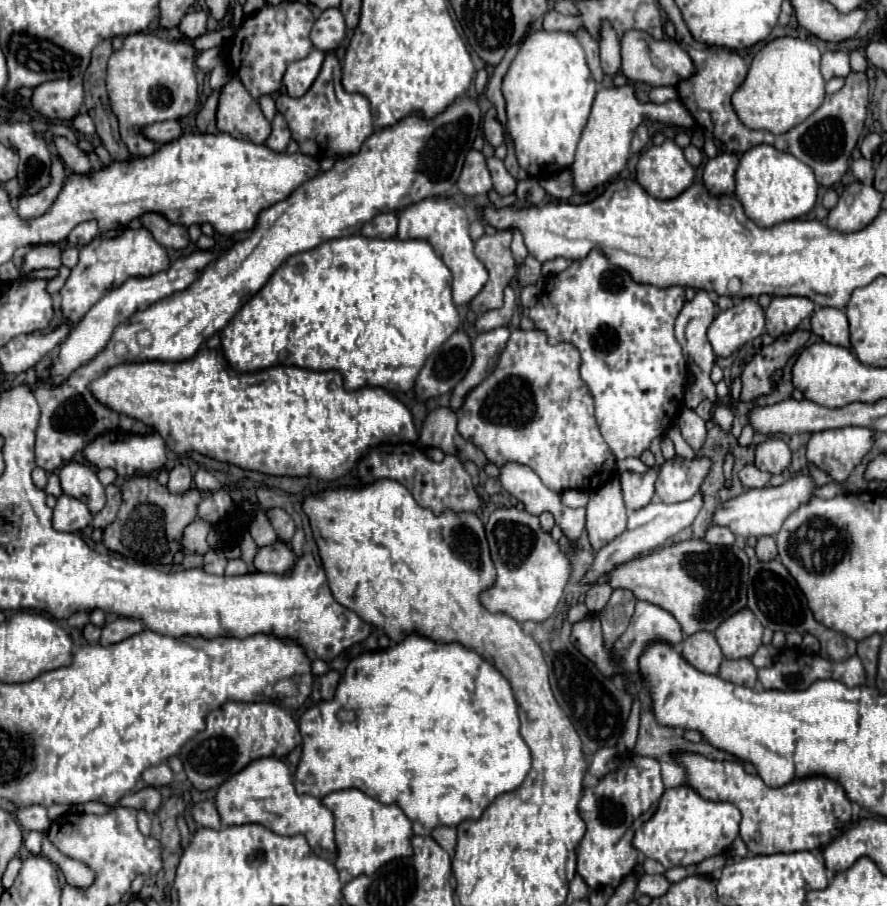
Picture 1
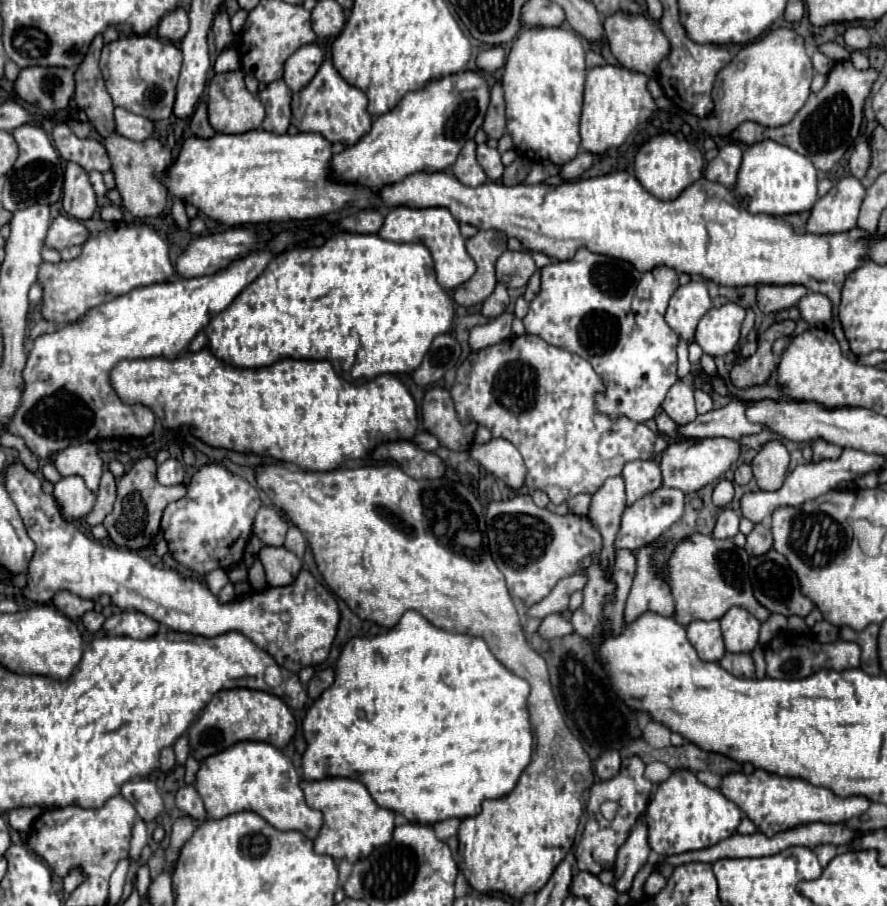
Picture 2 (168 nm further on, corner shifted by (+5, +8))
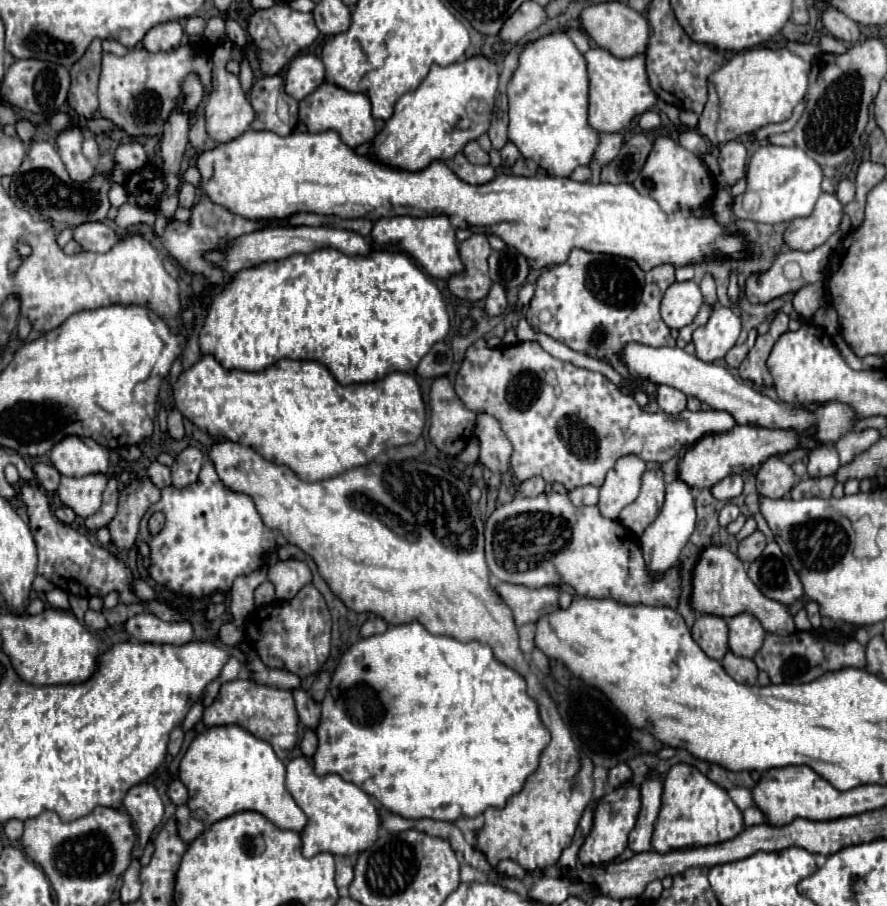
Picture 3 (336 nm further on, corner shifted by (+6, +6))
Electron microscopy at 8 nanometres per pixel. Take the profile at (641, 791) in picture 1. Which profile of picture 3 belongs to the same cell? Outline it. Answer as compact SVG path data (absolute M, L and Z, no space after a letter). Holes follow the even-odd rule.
M632 783L604 795L594 813L594 827L590 835L586 837L584 845L580 847L580 853L578 853L580 863L582 865L604 865L620 857L628 845L628 833L632 831L636 823L638 811L640 811L640 791Z

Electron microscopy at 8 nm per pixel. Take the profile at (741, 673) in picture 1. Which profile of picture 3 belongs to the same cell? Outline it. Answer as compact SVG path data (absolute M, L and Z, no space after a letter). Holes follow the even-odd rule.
M726 653L722 659L722 665L726 669L726 673L734 679L740 681L744 685L756 685L758 679L758 667L752 659L746 657L738 657L734 653Z

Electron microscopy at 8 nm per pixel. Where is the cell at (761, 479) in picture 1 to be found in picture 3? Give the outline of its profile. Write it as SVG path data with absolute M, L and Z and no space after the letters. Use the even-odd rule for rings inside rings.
M732 475L732 477L726 477L726 479L722 479L722 481L718 481L712 489L710 489L710 493L712 493L712 497L716 497L716 499L722 499L722 501L730 501L730 499L734 499L734 497L738 497L740 493L742 493L742 477L740 475Z

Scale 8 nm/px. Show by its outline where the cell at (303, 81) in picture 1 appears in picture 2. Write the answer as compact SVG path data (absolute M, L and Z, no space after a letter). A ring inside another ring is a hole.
M309 43L305 47L299 47L287 61L285 61L285 73L283 73L283 81L287 83L287 87L295 93L301 91L301 87L305 87L309 83L309 79L313 79L313 75L317 73L317 67L323 61L323 51L319 49L319 45Z

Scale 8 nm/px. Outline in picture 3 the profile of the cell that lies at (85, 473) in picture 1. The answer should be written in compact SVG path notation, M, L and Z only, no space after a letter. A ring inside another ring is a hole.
M64 437L50 451L50 463L68 477L84 477L88 473L108 473L110 451L86 437Z

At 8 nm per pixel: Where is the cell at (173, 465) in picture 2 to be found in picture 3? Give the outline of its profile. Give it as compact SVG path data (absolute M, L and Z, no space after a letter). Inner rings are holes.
M152 461L150 467L148 467L148 477L150 481L158 487L158 489L164 489L168 485L172 485L172 477L170 477L170 469L158 461Z

